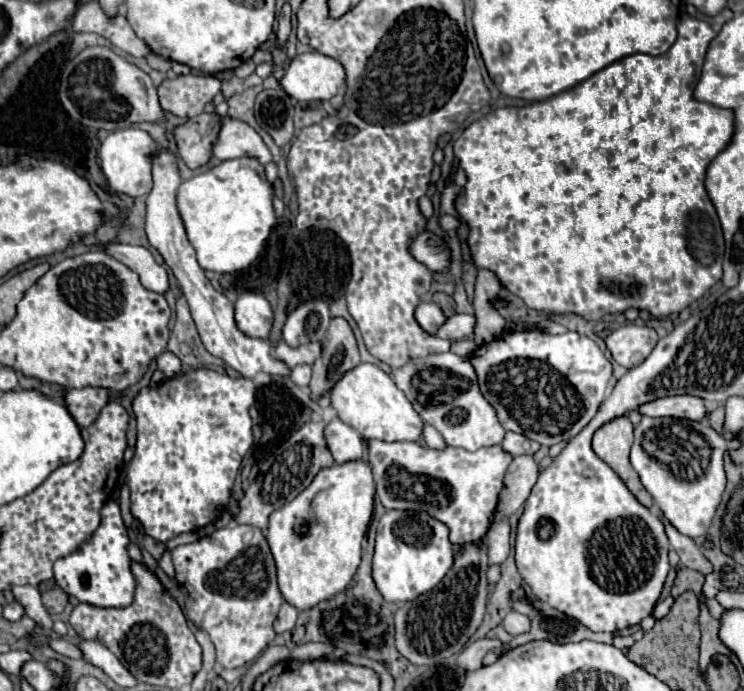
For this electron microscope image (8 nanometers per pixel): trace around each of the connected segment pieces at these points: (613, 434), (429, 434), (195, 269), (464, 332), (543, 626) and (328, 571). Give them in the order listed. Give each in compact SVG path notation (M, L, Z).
M622 416L618 420L612 420L610 424L604 424L592 440L592 450L624 480L624 484L630 488L630 492L638 498L640 504L646 508L654 508L652 496L642 486L636 470L630 464L630 446L632 446L632 422Z
M426 424L426 428L424 428L424 442L426 442L430 448L434 448L434 450L444 450L444 448L446 448L446 442L444 442L442 436L438 434L438 430L432 428L432 426L428 426L428 424Z
M162 148L160 154L154 158L154 188L146 200L146 236L148 236L150 244L162 254L166 266L174 272L174 276L190 304L190 312L196 322L196 330L200 334L204 348L212 356L222 358L228 366L232 366L244 378L254 378L258 372L264 372L270 376L290 376L290 368L274 356L274 350L268 340L246 336L236 326L234 304L222 292L214 290L214 286L208 282L204 270L200 268L200 264L196 260L196 252L186 238L182 218L176 210L176 190L180 184L182 184L182 178L180 178L178 166L176 166L176 158L172 152Z
M454 314L452 318L448 318L448 320L434 332L434 336L446 338L446 340L450 340L450 342L462 340L462 338L466 338L466 336L472 334L474 324L476 324L476 318L474 318L474 316Z
M542 608L540 614L532 620L530 634L520 634L510 644L520 646L520 644L526 644L530 640L548 640L548 642L560 642L560 644L580 642L580 640L594 640L594 642L612 644L614 634L612 632L596 634L596 632L588 630L586 626L582 626L580 622L568 618L566 614L562 614L554 608Z
M368 462L334 464L324 468L292 502L270 514L266 540L276 560L278 588L290 606L306 612L348 588L360 564L360 548L372 518L374 494Z

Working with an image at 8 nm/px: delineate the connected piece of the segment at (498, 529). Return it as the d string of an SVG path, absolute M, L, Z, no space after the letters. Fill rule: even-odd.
M500 520L488 530L488 560L490 564L502 564L510 550L510 526L508 520Z

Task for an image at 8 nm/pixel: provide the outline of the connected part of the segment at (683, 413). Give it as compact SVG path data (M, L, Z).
M668 396L662 400L654 400L640 408L640 414L646 416L672 416L686 420L704 420L708 418L708 408L702 398L696 396Z

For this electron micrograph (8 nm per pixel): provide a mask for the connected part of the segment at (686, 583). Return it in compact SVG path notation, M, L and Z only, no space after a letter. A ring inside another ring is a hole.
M678 568L678 576L674 580L674 586L672 586L672 596L678 596L686 590L694 590L696 594L702 592L702 584L704 584L704 576L694 572L694 570L688 570L688 568Z

